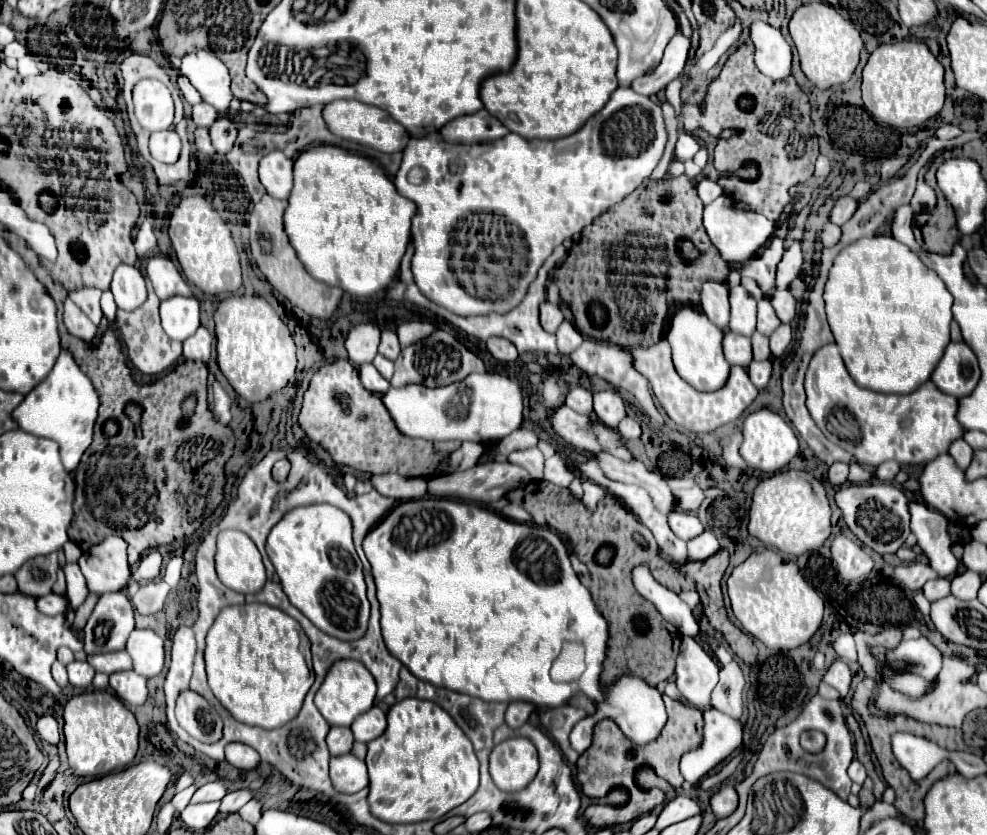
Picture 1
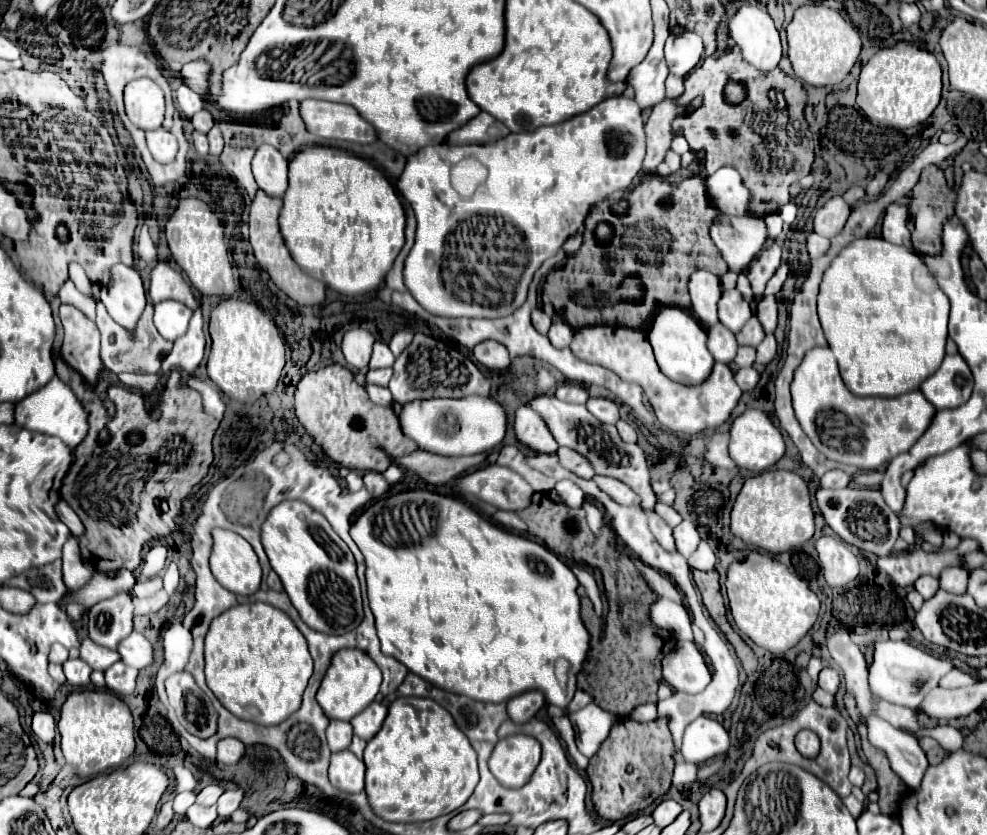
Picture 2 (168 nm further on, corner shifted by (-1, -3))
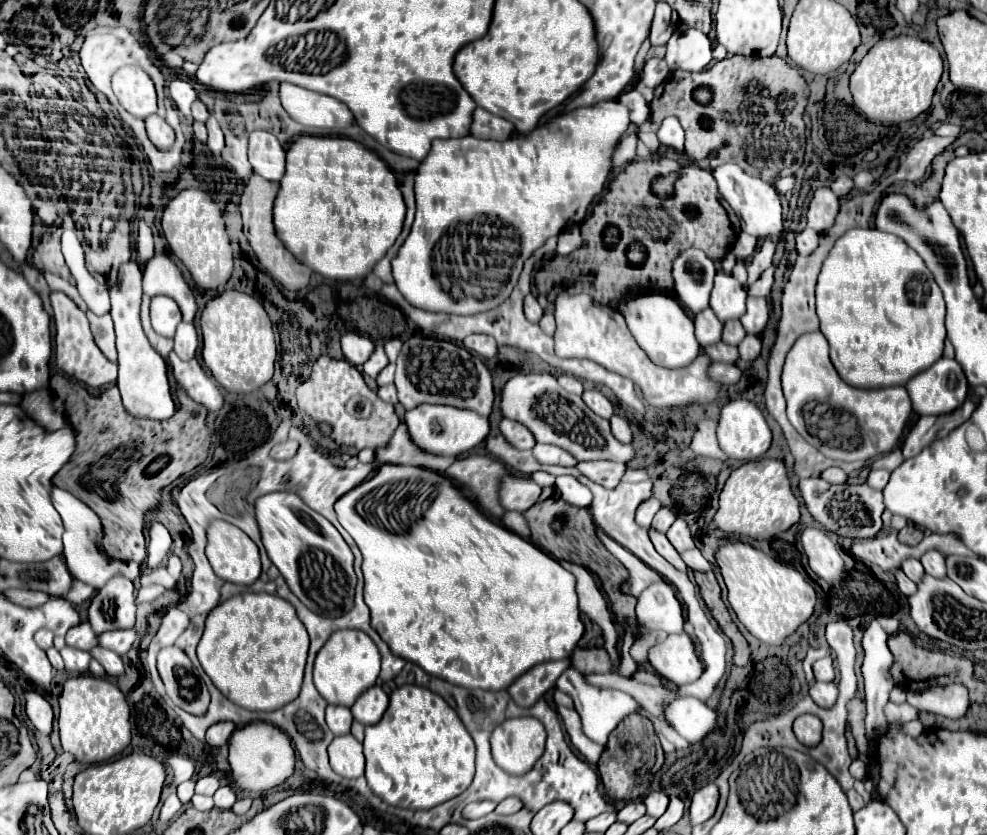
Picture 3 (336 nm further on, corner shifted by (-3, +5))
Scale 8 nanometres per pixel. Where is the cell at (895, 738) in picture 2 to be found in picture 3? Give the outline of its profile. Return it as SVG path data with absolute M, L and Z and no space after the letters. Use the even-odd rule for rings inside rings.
M871 621L867 627L865 627L865 633L863 633L863 639L861 639L861 645L863 645L863 651L865 651L865 657L863 657L863 665L861 665L861 673L863 673L863 681L865 681L865 703L867 703L867 717L865 717L865 729L867 729L867 737L869 739L875 739L879 737L881 733L884 733L887 729L888 720L883 715L883 705L889 701L889 691L895 687L895 681L891 679L889 675L889 667L893 663L893 655L891 651L887 649L887 639L889 635L881 629L881 625L877 621Z

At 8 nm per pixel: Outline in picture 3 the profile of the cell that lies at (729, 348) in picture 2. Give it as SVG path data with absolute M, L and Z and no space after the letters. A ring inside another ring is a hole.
M703 309L703 313L697 313L693 317L693 323L695 323L695 337L701 347L721 341L723 323L715 317L715 313L711 309Z

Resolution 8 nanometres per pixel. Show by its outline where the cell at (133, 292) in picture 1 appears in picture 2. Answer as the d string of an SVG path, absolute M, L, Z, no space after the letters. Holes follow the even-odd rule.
M115 265L111 281L101 289L101 301L119 325L133 329L147 303L139 273L133 267Z

